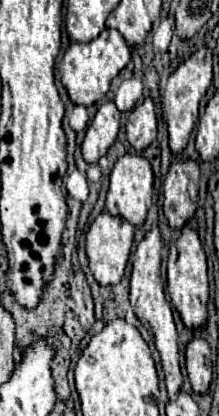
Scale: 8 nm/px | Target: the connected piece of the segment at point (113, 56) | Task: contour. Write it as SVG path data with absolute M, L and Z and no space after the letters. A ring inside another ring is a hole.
M104 29L90 43L70 43L60 67L62 83L68 91L70 101L74 105L84 105L84 107L94 105L98 99L106 95L106 91L110 89L110 81L128 65L128 61L130 61L130 47L116 29Z

